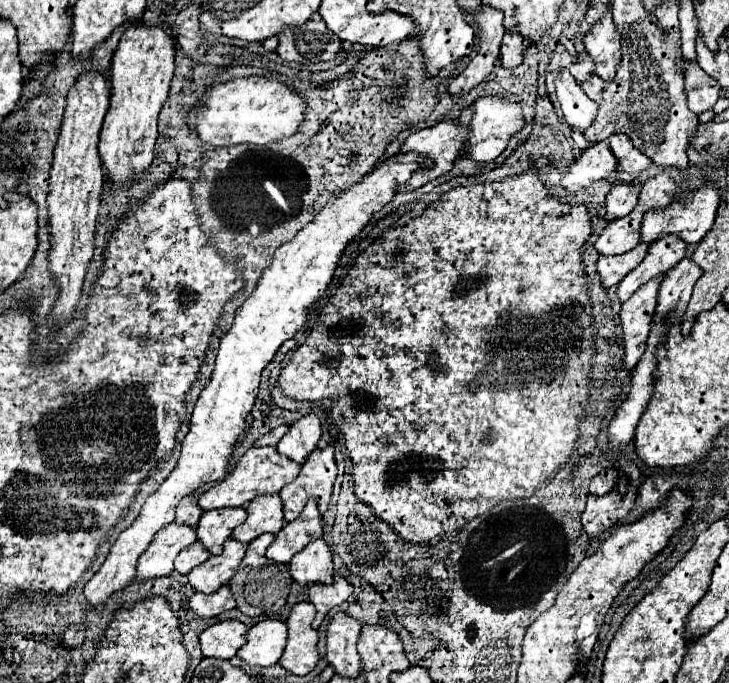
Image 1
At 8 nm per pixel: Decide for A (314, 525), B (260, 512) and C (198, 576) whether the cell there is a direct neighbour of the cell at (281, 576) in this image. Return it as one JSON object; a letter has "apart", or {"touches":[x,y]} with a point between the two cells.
{"A":{"touches":[270,558]},"B":{"touches":[260,535]},"C":{"touches":[238,566]}}

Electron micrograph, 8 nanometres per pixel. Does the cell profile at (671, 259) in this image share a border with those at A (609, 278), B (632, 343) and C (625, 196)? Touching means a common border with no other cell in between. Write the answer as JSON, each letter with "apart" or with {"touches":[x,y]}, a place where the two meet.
{"A":{"touches":[635,267]},"B":{"touches":[640,286]},"C":"apart"}

